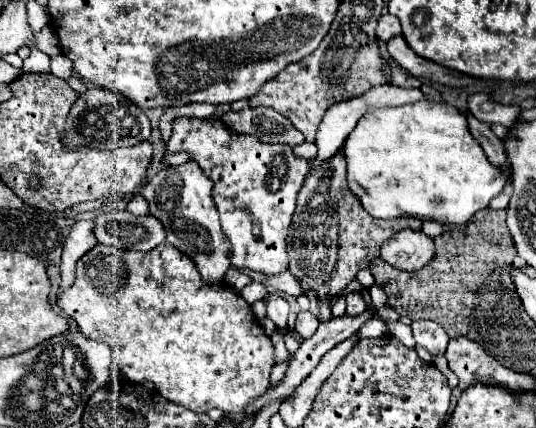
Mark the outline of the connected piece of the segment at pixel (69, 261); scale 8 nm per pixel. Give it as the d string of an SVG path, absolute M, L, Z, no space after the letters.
M77 221L71 229L71 235L63 247L63 259L61 259L61 287L59 295L69 289L75 281L75 263L97 245L97 239L93 237L93 221Z

